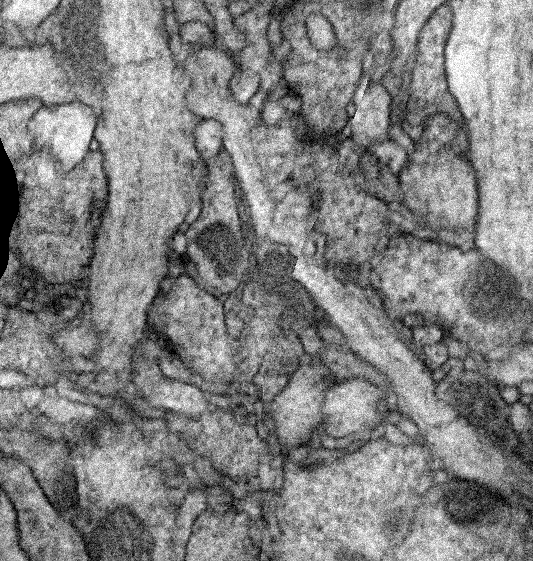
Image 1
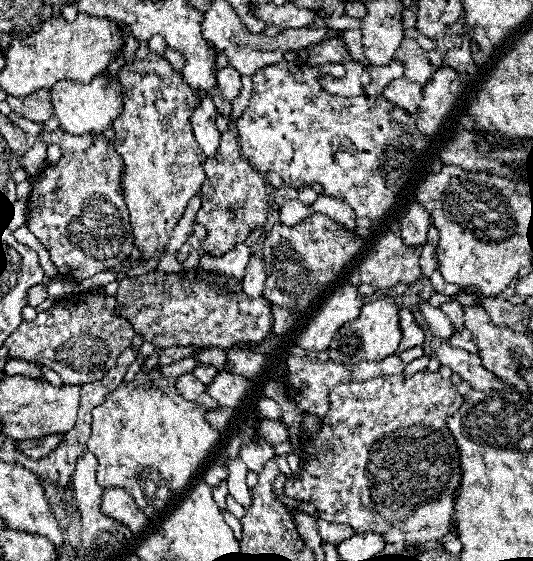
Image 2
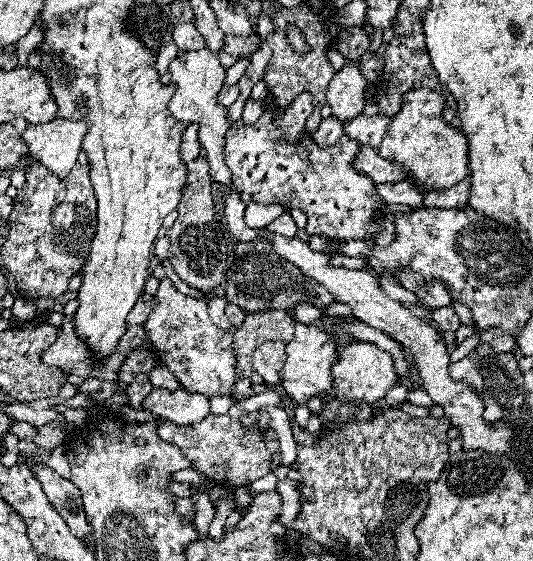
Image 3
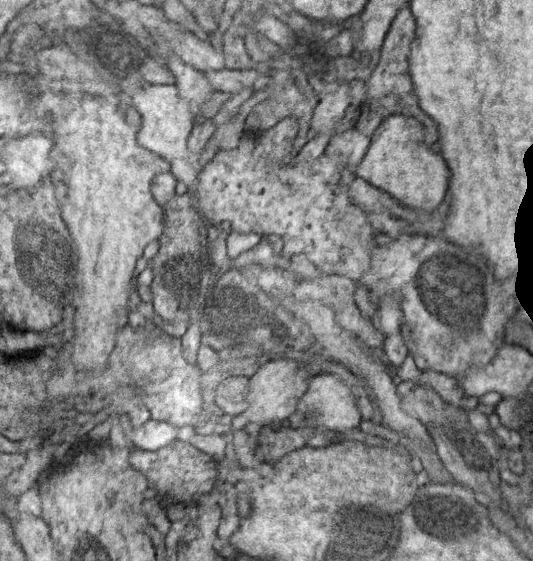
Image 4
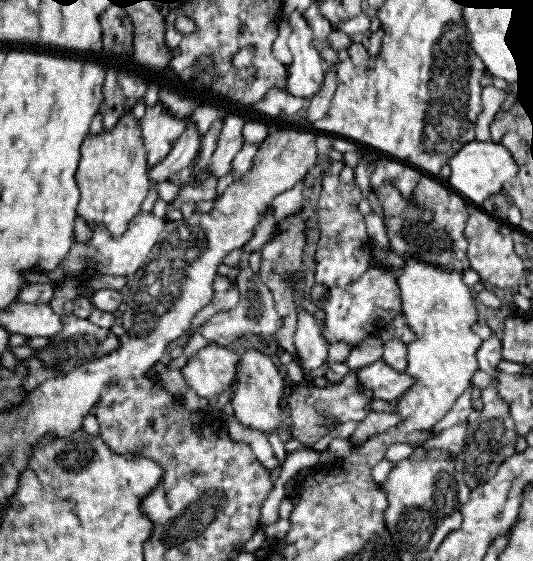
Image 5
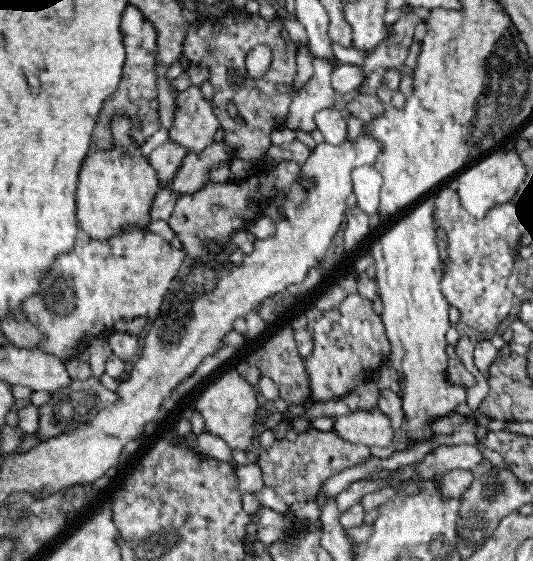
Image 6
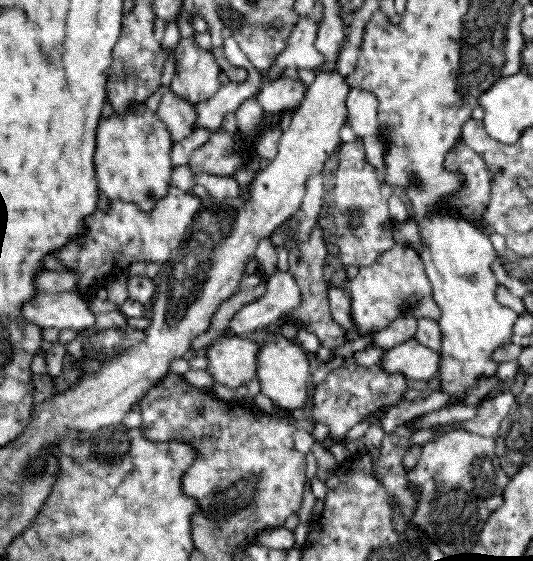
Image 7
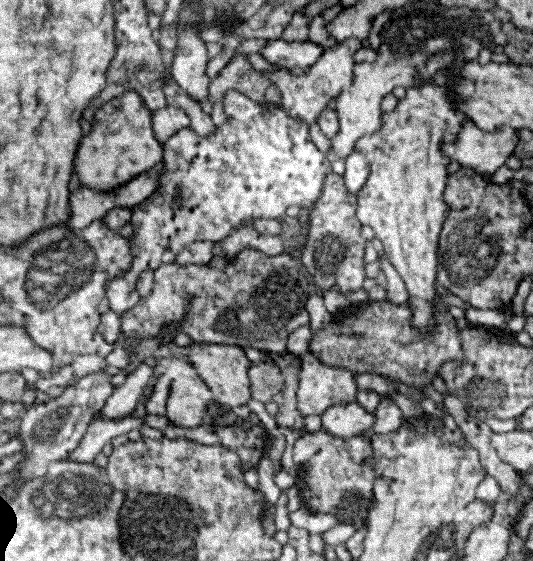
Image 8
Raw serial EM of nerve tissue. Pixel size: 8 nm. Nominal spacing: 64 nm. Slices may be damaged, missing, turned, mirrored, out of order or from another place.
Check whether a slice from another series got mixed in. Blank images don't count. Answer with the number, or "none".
none

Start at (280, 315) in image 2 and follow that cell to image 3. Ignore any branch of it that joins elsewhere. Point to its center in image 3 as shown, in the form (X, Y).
(235, 315)

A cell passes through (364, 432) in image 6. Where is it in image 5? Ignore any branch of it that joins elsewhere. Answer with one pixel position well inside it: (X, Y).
(388, 385)

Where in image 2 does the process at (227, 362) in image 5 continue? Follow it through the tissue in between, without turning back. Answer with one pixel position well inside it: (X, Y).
(375, 334)

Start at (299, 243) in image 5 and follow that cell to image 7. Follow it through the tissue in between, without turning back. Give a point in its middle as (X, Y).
(306, 261)

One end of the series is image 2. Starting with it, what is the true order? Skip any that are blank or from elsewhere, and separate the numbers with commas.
2, 8, 4, 3, 1, 6, 7, 5

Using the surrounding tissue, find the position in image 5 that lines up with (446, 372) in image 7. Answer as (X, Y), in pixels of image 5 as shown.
(409, 395)

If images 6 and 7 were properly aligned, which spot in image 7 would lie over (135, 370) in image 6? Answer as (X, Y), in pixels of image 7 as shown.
(153, 310)

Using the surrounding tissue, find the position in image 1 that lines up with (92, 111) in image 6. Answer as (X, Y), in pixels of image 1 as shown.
(468, 116)

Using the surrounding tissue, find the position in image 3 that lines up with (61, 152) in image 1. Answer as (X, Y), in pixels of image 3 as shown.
(51, 166)

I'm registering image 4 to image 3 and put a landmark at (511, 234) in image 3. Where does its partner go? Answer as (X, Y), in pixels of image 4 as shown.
(476, 271)

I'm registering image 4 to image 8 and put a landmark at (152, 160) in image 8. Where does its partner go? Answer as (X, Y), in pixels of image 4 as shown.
(364, 174)

